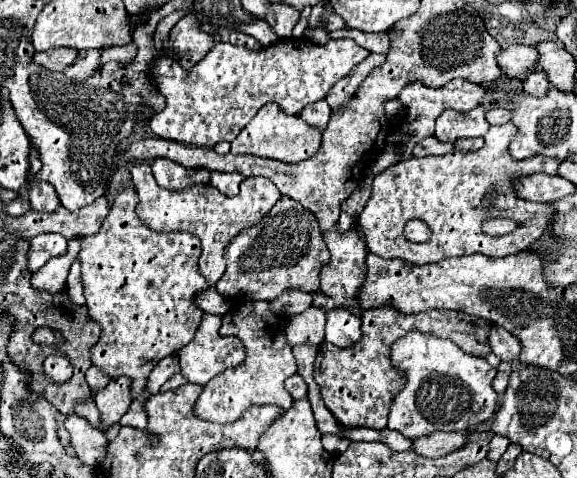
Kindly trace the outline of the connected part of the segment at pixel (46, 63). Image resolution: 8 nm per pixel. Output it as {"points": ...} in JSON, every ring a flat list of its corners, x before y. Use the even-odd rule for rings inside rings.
{"points":[[52,48,44,52,34,54,34,62,52,70,52,72,62,72,66,66,70,66,76,60,78,52,76,50,64,50,64,48]]}

